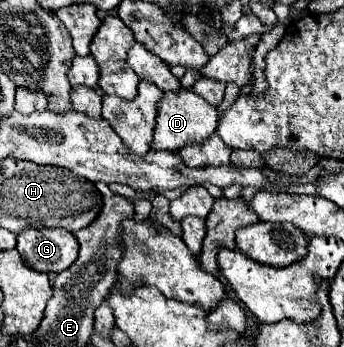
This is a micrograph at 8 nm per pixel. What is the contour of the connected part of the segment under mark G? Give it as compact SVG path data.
M25 229L19 233L17 251L31 269L61 273L77 259L79 243L65 229Z

